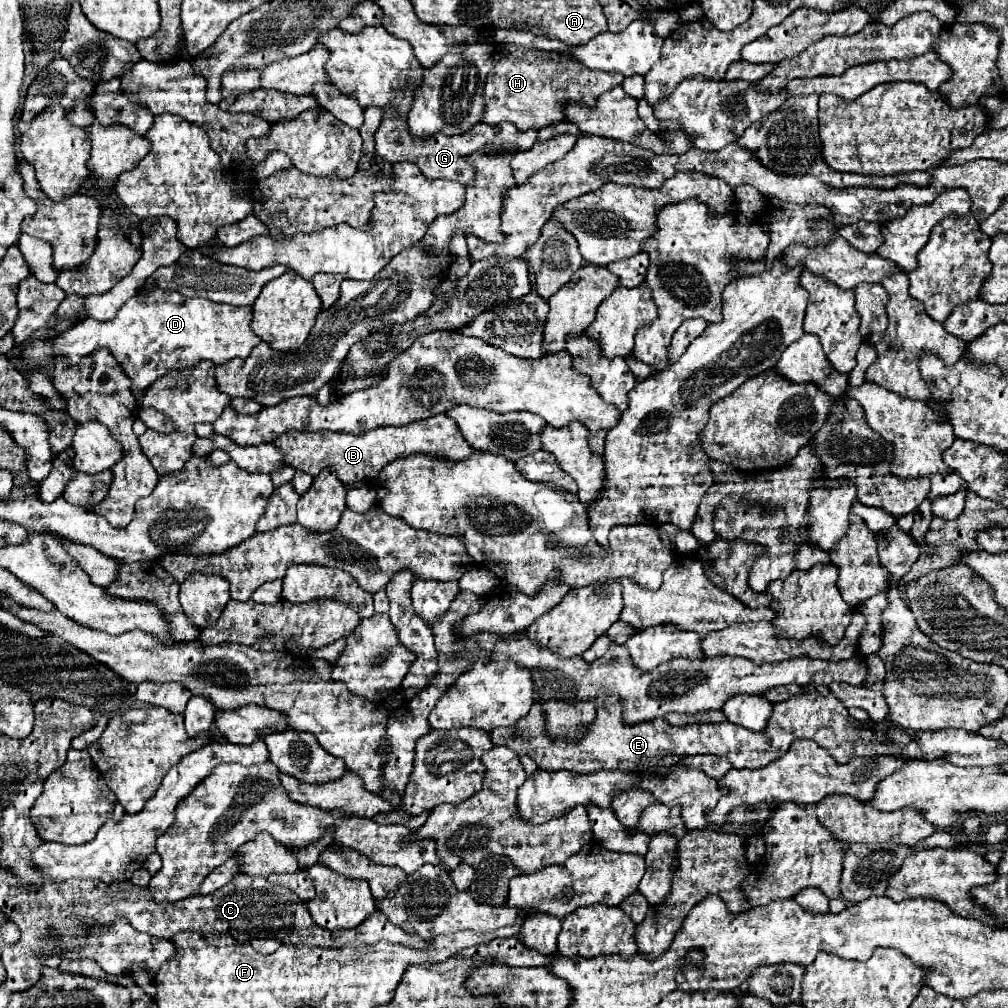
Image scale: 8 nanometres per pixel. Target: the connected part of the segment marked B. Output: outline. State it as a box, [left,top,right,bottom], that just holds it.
[273,415,473,487]

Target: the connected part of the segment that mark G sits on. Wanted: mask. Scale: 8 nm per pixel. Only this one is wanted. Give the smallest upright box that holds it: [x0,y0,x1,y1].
[375,105,537,185]

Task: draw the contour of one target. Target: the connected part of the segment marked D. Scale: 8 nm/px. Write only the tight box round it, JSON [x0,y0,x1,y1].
[23,289,261,403]

